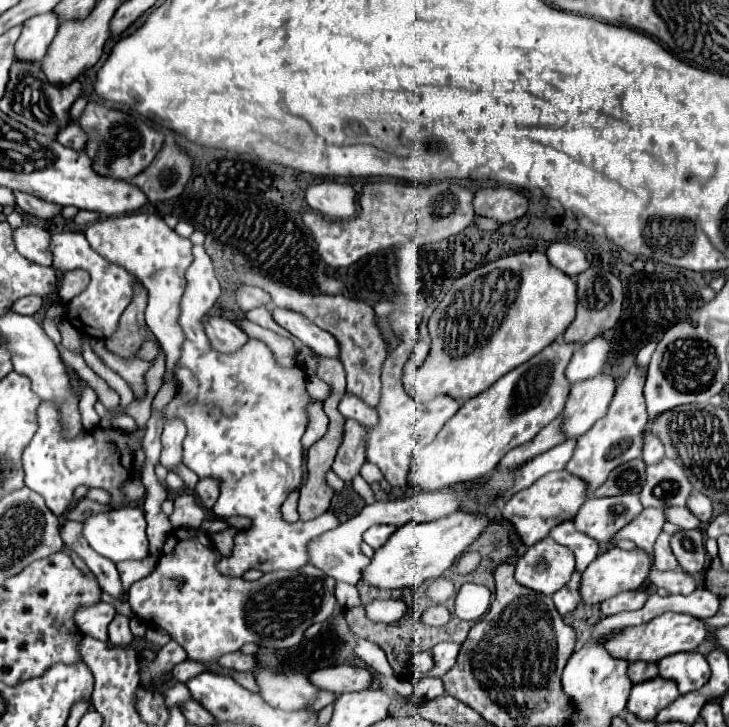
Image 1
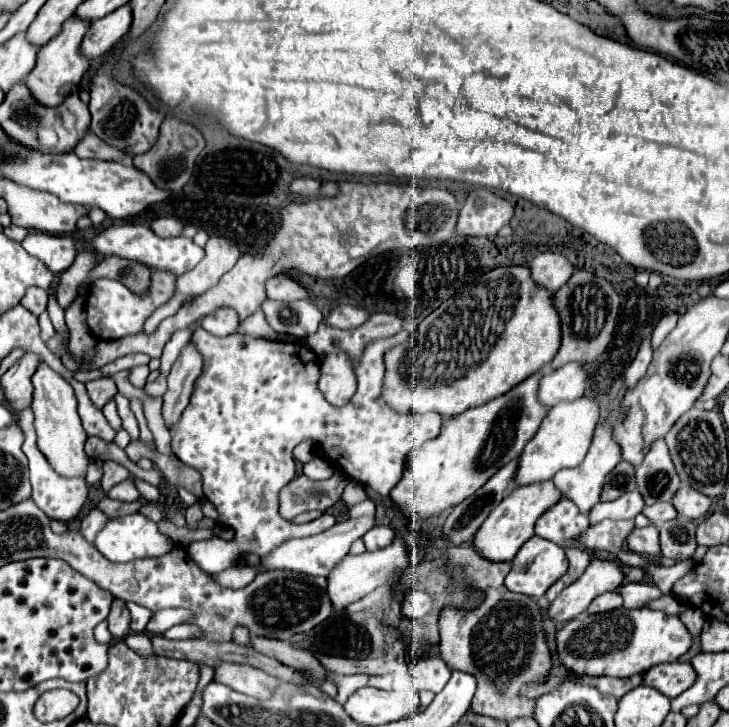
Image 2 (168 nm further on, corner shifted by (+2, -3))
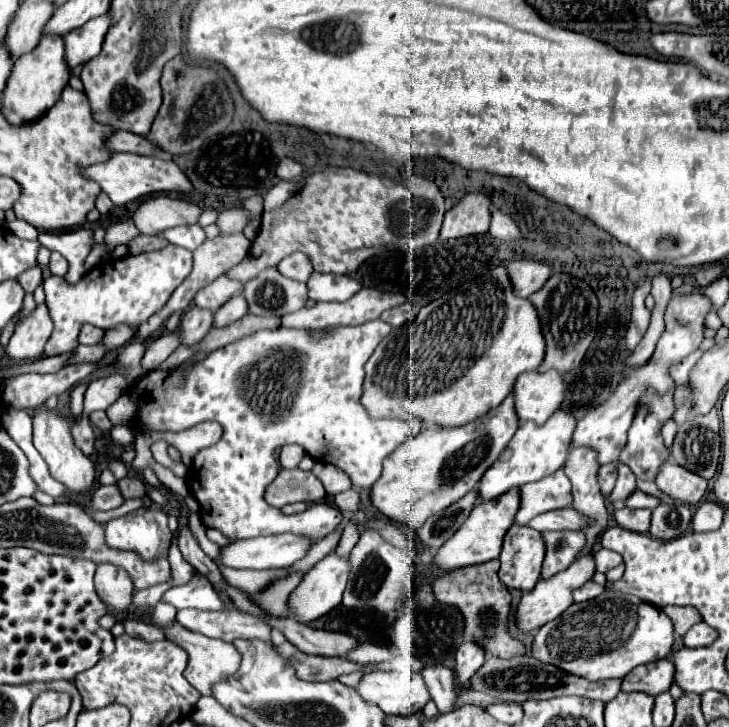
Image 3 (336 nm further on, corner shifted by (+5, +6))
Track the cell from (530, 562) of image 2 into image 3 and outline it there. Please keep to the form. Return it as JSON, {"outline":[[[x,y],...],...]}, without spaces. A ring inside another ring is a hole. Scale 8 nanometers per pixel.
{"outline":[[[512,526],[504,538],[500,552],[500,580],[506,588],[528,592],[540,578],[544,560],[542,534],[528,526]]]}

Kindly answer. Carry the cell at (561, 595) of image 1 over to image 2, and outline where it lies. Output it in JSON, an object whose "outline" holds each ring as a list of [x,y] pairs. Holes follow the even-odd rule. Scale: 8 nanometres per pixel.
{"outline":[[[565,549],[565,553],[567,553],[567,559],[569,559],[569,571],[567,571],[557,583],[553,583],[553,585],[549,587],[549,591],[545,593],[545,597],[547,597],[549,601],[555,601],[555,597],[557,597],[567,585],[571,585],[575,579],[579,579],[579,575],[583,575],[585,567],[587,567],[589,561],[591,561],[591,557],[589,557],[587,551]]]}

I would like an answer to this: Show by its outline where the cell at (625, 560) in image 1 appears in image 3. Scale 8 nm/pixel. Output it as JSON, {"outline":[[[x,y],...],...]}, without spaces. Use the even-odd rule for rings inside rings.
{"outline":[[[584,556],[584,558],[578,558],[572,562],[572,566],[568,566],[566,570],[562,570],[560,574],[554,574],[552,578],[540,578],[538,584],[534,586],[534,590],[526,592],[518,606],[516,606],[516,630],[526,634],[526,632],[534,632],[538,628],[542,628],[544,624],[548,624],[550,620],[558,618],[570,604],[572,604],[572,592],[582,586],[584,582],[588,582],[594,574],[594,560],[592,556]]]}

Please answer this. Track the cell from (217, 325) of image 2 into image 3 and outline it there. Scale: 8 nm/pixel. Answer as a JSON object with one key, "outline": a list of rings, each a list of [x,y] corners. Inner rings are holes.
{"outline":[[[222,274],[214,282],[210,282],[208,286],[204,286],[202,290],[196,292],[194,304],[216,312],[230,296],[234,296],[238,292],[242,292],[242,284],[236,282],[234,278],[228,278],[228,274]]]}

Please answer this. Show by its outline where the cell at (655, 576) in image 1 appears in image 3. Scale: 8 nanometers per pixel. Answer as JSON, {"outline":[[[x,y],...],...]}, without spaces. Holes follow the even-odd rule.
{"outline":[[[600,548],[592,554],[594,558],[594,564],[596,564],[596,570],[598,572],[606,572],[608,568],[614,568],[622,562],[622,556],[618,552],[612,552],[612,550],[606,550],[606,548]]]}

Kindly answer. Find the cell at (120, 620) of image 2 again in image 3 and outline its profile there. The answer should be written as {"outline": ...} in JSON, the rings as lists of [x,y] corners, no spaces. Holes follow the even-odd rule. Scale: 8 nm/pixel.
{"outline":[[[100,564],[94,582],[100,598],[108,604],[110,612],[124,612],[130,606],[134,586],[124,568],[112,564]]]}

